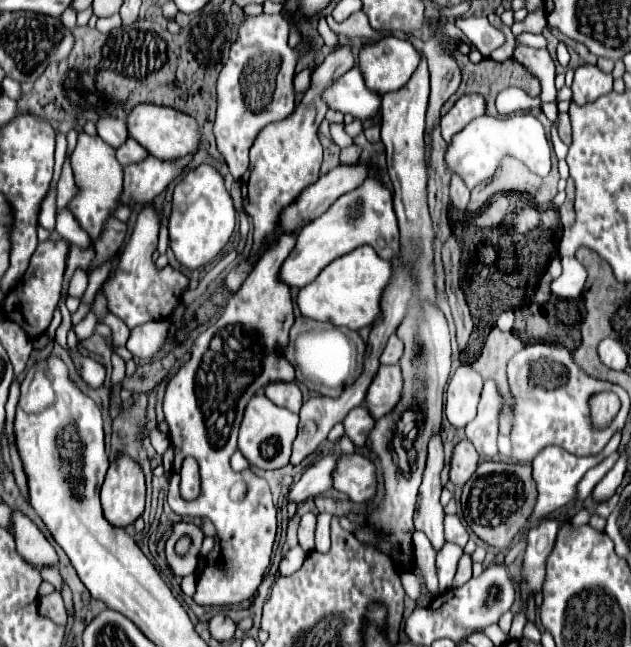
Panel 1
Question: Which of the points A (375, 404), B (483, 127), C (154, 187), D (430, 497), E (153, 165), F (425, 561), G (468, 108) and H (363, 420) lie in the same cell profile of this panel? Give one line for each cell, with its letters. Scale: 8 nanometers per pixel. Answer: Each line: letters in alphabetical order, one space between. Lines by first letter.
A
B
C E
D
F
G
H

